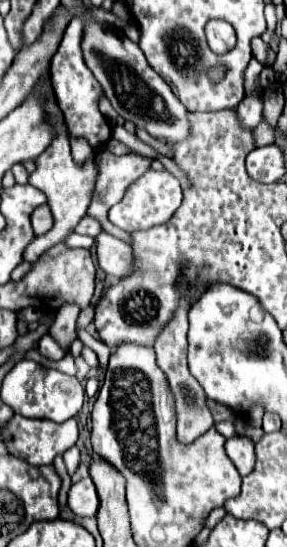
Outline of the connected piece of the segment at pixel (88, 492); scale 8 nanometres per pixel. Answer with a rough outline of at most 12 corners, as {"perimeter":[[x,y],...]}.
{"perimeter":[[91,478],[71,486],[69,508],[93,518],[99,496]]}

